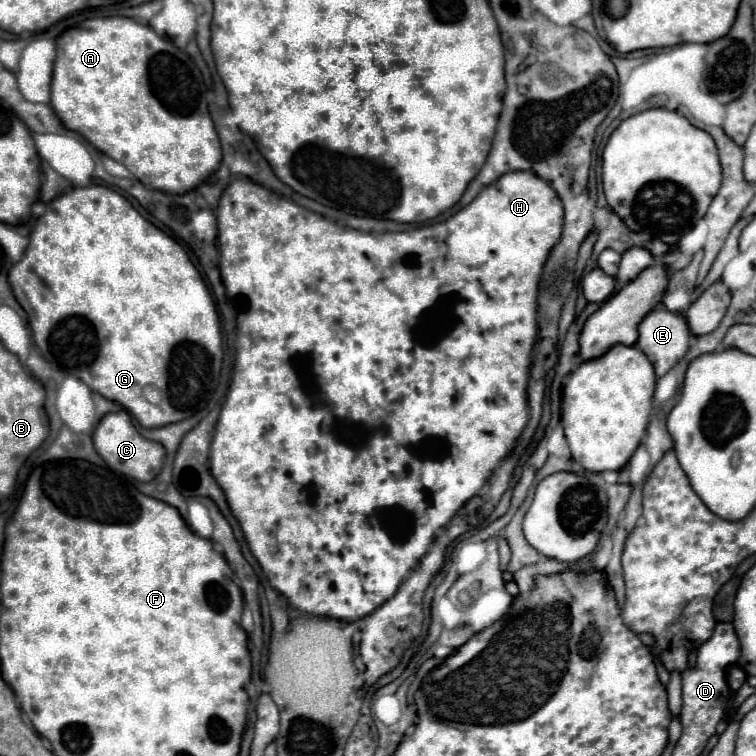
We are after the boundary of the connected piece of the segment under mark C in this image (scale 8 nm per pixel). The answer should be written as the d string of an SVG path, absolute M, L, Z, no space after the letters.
M118 410L118 412L108 412L100 424L96 426L94 434L94 448L98 450L98 454L104 458L104 462L124 474L124 476L130 476L130 478L136 478L140 482L150 482L158 476L158 472L162 470L162 462L164 462L164 456L166 456L166 450L160 442L154 442L154 440L146 440L138 430L136 426L132 424L132 418L126 410Z

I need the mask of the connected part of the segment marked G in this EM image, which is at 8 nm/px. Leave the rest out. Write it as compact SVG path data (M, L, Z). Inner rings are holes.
M92 184L92 186L84 186L84 188L74 188L58 198L54 198L48 204L44 216L38 218L38 224L34 226L34 230L30 234L30 244L28 244L22 260L10 268L10 284L12 284L16 300L20 302L20 306L28 314L28 320L30 320L30 326L34 332L34 342L40 348L42 356L56 370L62 370L66 374L78 376L80 380L86 380L86 384L90 384L90 388L94 392L102 394L108 400L122 404L128 412L132 412L132 416L144 428L158 428L158 426L166 426L172 422L180 422L188 416L194 416L212 398L216 384L220 380L220 368L222 368L222 356L224 356L220 318L216 312L216 304L214 304L200 272L190 262L184 248L172 236L168 236L164 230L160 230L152 222L148 222L116 190L110 190L102 184Z

